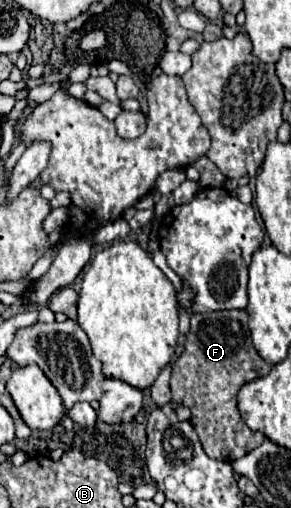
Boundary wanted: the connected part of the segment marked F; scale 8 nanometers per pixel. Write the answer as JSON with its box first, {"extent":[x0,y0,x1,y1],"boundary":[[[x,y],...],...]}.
{"extent":[170,310,272,462],"boundary":[[[246,310],[192,314],[184,352],[172,362],[170,406],[174,410],[178,406],[190,408],[190,422],[194,424],[204,452],[210,458],[232,462],[266,440],[262,432],[252,432],[240,418],[236,408],[236,394],[244,384],[266,376],[270,368],[272,366],[264,362],[252,346]]]}

